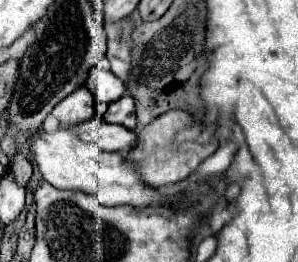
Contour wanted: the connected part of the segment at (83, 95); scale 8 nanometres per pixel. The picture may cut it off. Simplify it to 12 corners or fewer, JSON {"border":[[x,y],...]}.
{"border":[[82,86],[62,102],[52,114],[60,126],[70,128],[90,120],[94,96]]}

